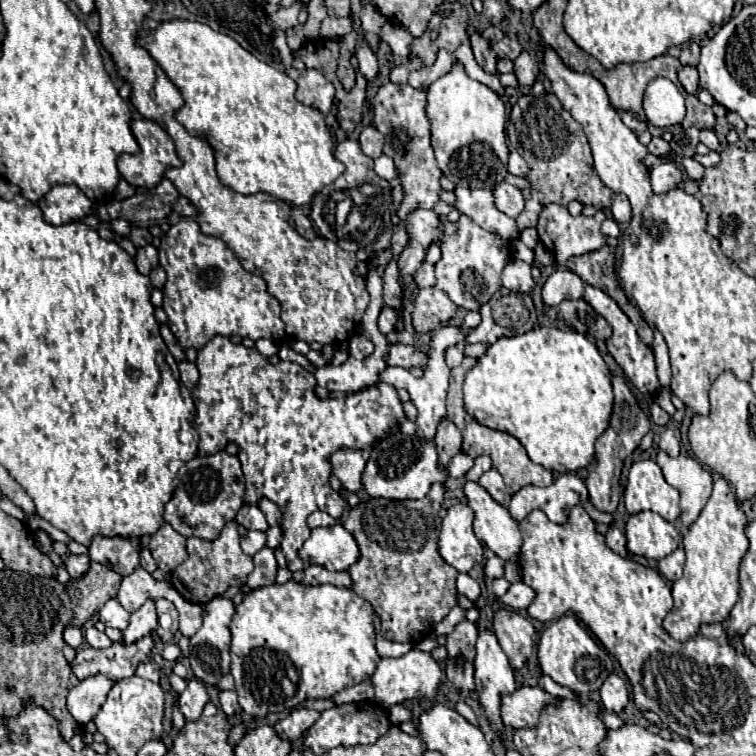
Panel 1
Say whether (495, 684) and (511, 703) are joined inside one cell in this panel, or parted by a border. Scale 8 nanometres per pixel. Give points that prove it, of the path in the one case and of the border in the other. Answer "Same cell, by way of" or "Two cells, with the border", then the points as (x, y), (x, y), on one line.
Two cells, with the border (507, 730), (501, 719), (501, 697), (503, 695), (506, 695), (507, 693), (512, 693), (515, 689), (517, 689), (517, 687)

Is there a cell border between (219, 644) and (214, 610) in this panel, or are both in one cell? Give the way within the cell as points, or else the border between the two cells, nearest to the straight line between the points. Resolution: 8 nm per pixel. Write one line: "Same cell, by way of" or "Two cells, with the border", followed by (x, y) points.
Same cell, by way of (217, 627)

